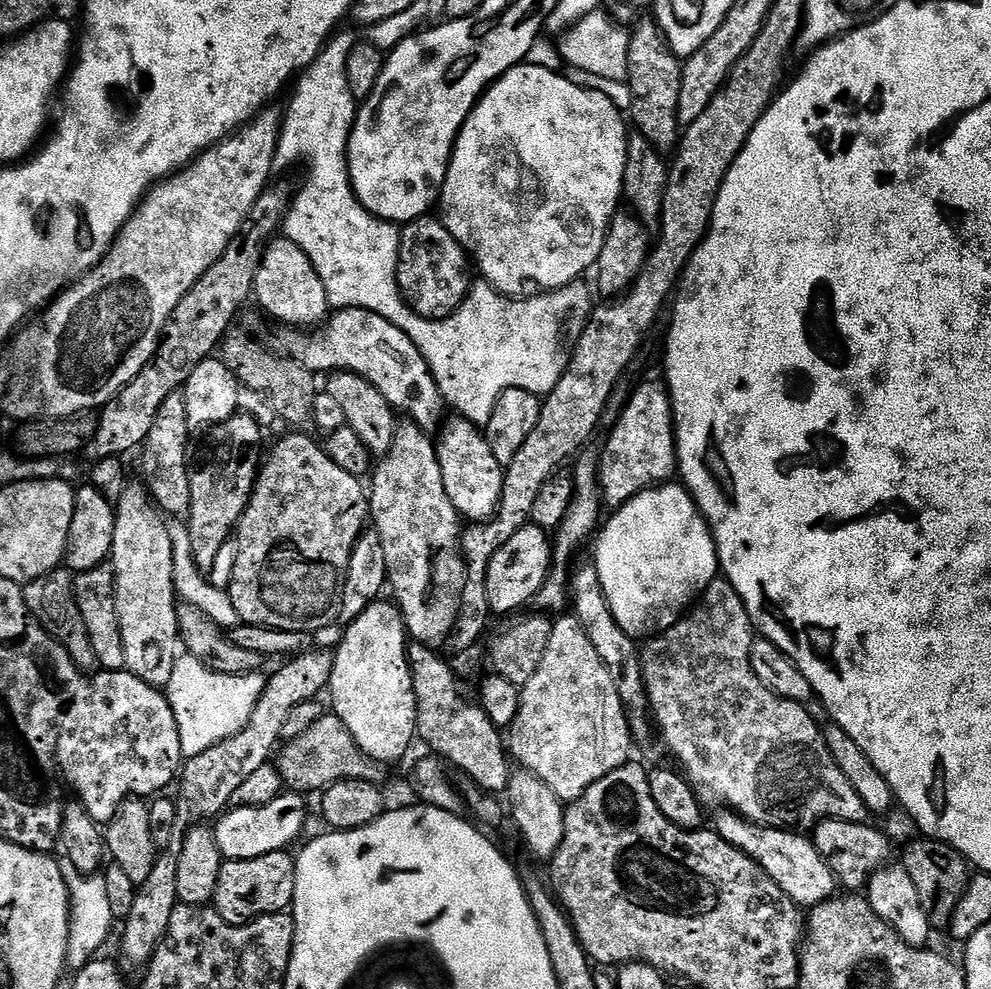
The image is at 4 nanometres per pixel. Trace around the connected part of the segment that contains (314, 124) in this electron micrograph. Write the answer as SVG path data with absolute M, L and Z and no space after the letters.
M352 32L333 35L295 81L296 93L292 96L292 105L288 112L286 108L282 116L275 167L288 168L299 160L305 160L308 163L308 177L292 197L292 206L284 217L282 232L290 242L300 247L306 258L310 258L322 286L326 286L328 302L333 309L361 308L377 312L386 318L386 322L394 322L394 326L398 326L398 330L402 330L402 334L406 334L410 342L418 346L422 358L426 358L438 390L444 395L445 405L450 406L455 415L484 430L498 398L506 389L530 390L543 398L554 390L554 386L558 386L566 367L566 348L564 352L564 344L560 341L564 323L572 319L576 326L580 326L587 321L594 307L594 292L584 282L577 282L536 294L540 296L528 294L523 298L513 298L496 291L487 282L473 283L468 289L468 296L447 320L427 320L404 303L396 281L400 228L387 220L371 216L361 206L348 173L348 136L356 121L358 102L354 94L350 94L350 82L346 82L346 58L350 58L350 50L357 43L358 36Z

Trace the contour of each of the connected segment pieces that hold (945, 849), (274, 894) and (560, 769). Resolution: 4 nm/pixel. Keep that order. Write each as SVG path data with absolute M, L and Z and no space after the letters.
M919 839L905 850L902 866L906 874L910 874L914 890L918 890L918 902L922 902L922 910L926 910L933 929L947 929L962 894L968 888L970 865L949 844L943 844L940 840Z
M283 851L245 860L224 860L212 895L217 914L228 924L248 924L275 912L289 911L296 889L296 861L288 855Z
M564 614L552 625L550 646L546 646L546 654L538 665L534 678L519 689L517 716L510 727L506 740L510 756L516 760L521 769L533 772L562 802L571 802L598 778L606 778L608 772L618 770L629 763L628 751L634 748L632 730L628 726L628 713L620 701L618 690L614 690L614 678L610 678L610 670L598 658L598 650L594 650L594 642L586 635L582 622L578 622L575 614Z

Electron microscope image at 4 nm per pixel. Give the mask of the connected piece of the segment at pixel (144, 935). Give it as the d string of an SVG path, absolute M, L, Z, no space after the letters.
M180 838L172 840L170 846L157 855L154 870L150 870L150 878L146 878L146 882L137 887L134 907L122 921L124 933L120 936L118 963L125 973L132 972L135 968L147 969L153 954L164 941L164 935L170 926L170 918L178 903L178 854L182 854Z

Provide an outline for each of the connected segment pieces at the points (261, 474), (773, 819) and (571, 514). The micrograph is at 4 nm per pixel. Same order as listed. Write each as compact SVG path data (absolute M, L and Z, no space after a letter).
M296 432L282 437L273 446L259 469L252 497L234 533L236 561L226 591L241 622L309 634L317 634L337 623L340 614L337 600L346 582L350 554L370 520L370 500L365 485L363 488L360 484L363 484L361 477L346 474L342 466L330 462L319 439L311 440Z
M717 578L710 582L710 586L704 591L704 595L696 601L691 611L681 616L680 621L669 632L661 632L660 635L651 637L645 643L648 645L643 645L640 666L644 679L644 695L648 698L650 716L658 729L658 736L664 739L669 754L684 767L680 767L683 775L691 784L702 805L724 804L720 806L754 824L760 824L764 828L781 828L783 832L808 834L823 820L845 820L855 824L867 821L870 814L866 810L866 806L862 806L862 798L858 798L858 794L854 791L854 786L850 786L846 774L842 774L842 770L838 770L838 762L834 762L834 754L830 754L830 750L826 746L826 738L821 725L816 725L815 718L807 712L809 709L805 705L790 702L786 698L766 690L766 686L762 686L762 682L758 682L758 674L754 674L754 670L750 666L750 646L753 639L752 620L748 616L742 598L734 590L734 586L729 580Z
M584 450L575 457L576 472L574 471L574 483L576 493L570 502L570 510L566 510L566 518L560 527L554 533L554 563L552 571L548 573L548 580L542 586L542 590L536 595L534 604L541 613L560 614L569 607L570 604L570 567L568 563L576 556L576 551L588 540L588 535L597 531L601 523L600 508L602 501L600 499L600 465L595 451Z

